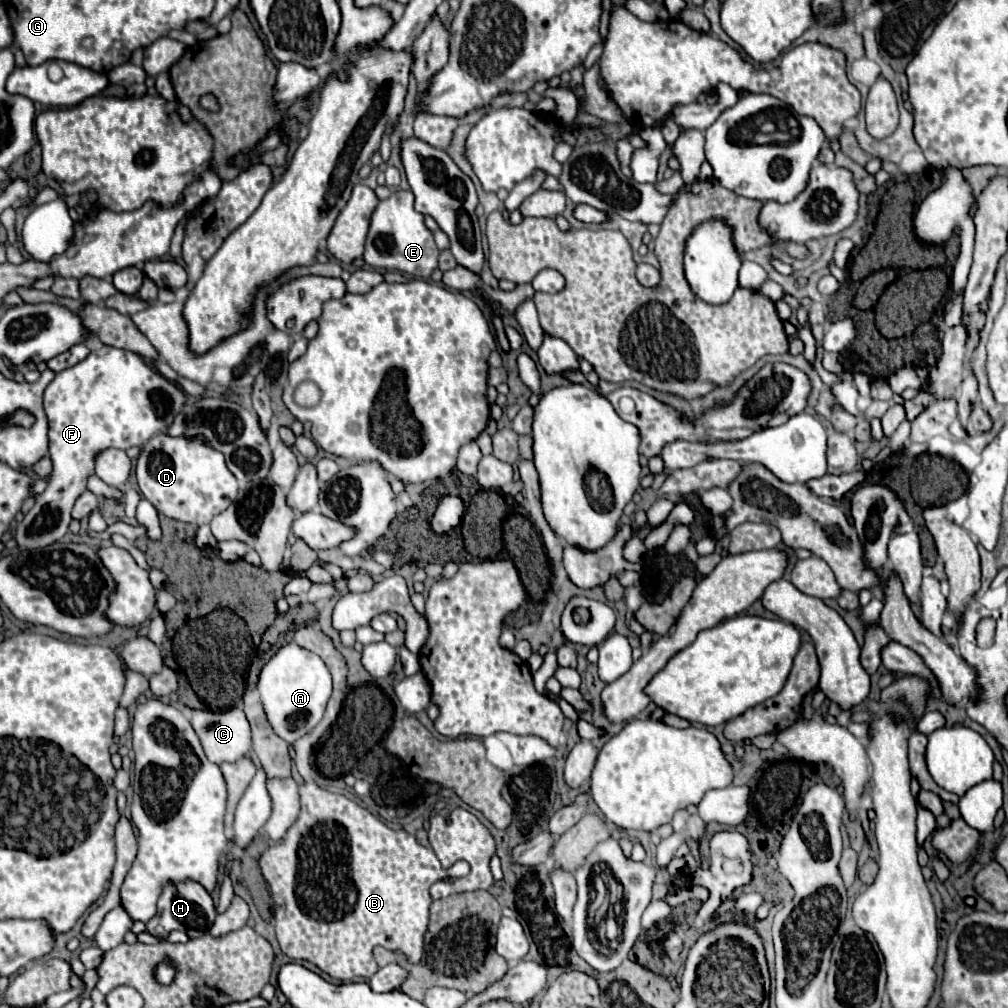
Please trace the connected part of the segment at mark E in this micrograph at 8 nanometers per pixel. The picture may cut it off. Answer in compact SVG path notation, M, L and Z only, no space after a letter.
M394 191L390 199L380 201L376 211L372 213L370 231L366 237L364 261L374 269L384 271L400 271L408 273L416 279L430 279L432 271L438 267L438 247L434 243L432 233L424 225L424 215L414 209L412 191Z

